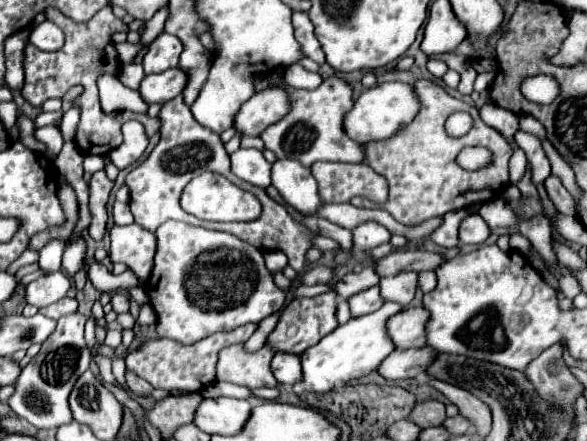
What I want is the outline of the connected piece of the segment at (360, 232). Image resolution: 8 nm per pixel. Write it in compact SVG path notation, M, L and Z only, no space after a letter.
M367 221L353 229L353 251L351 253L359 263L367 263L371 259L369 251L389 241L391 241L391 233L383 225L375 221Z

